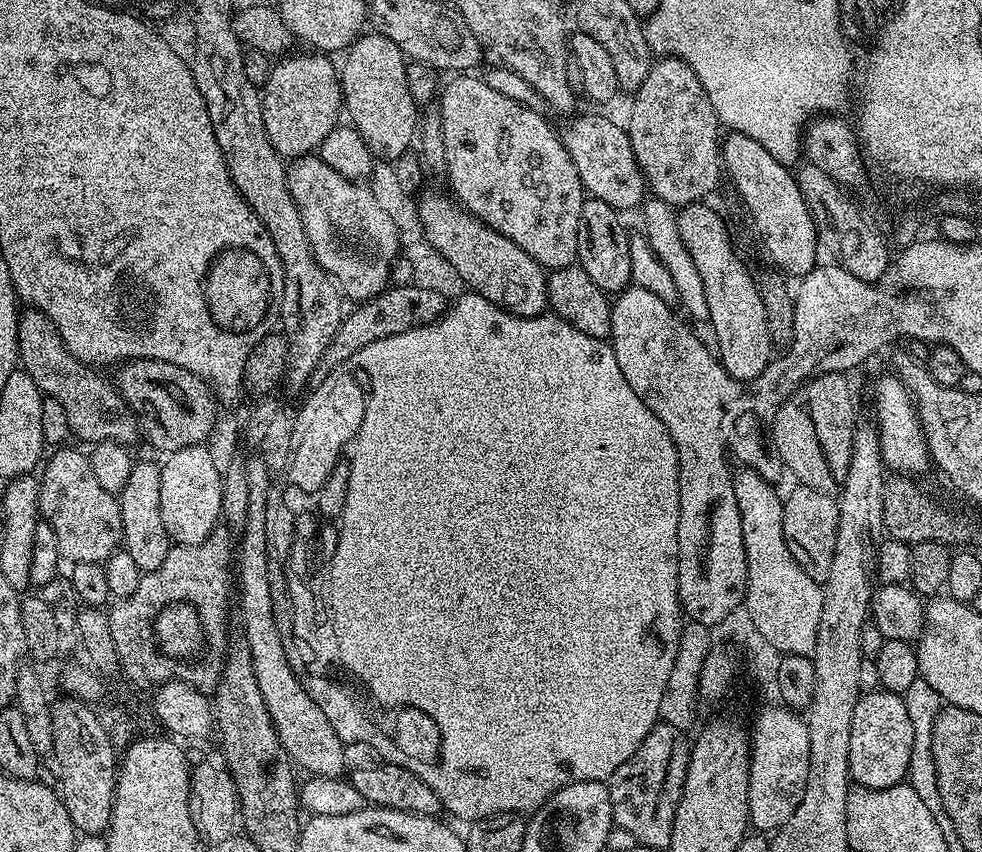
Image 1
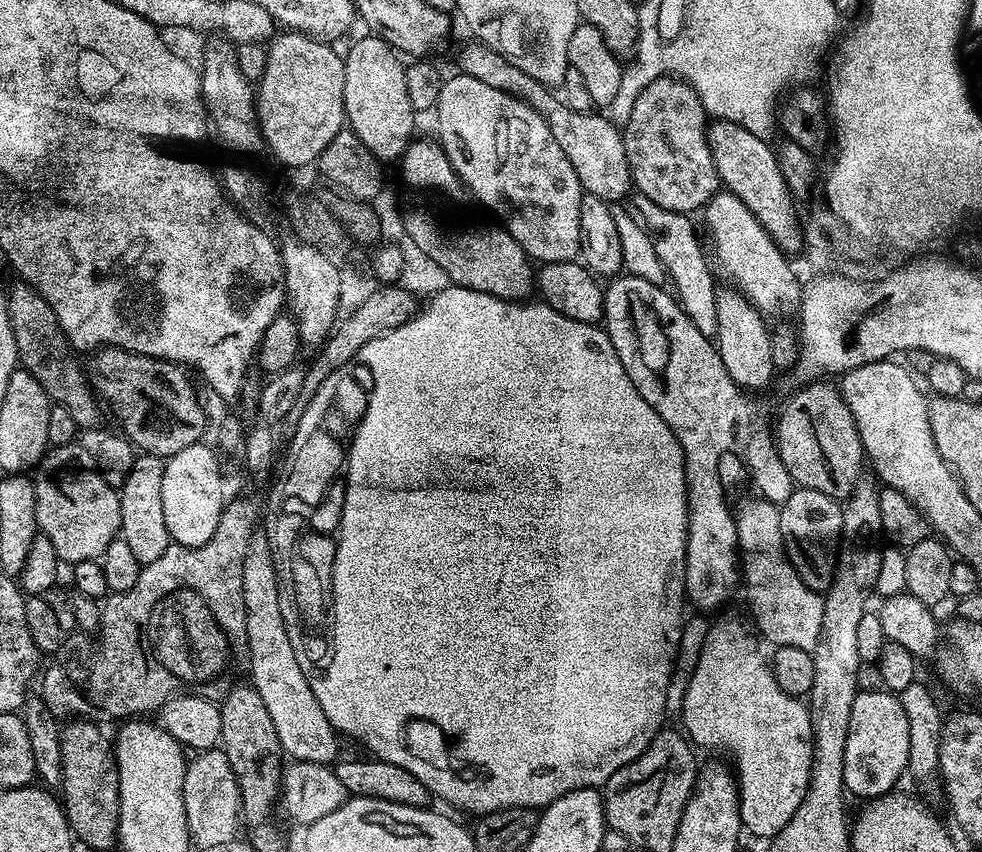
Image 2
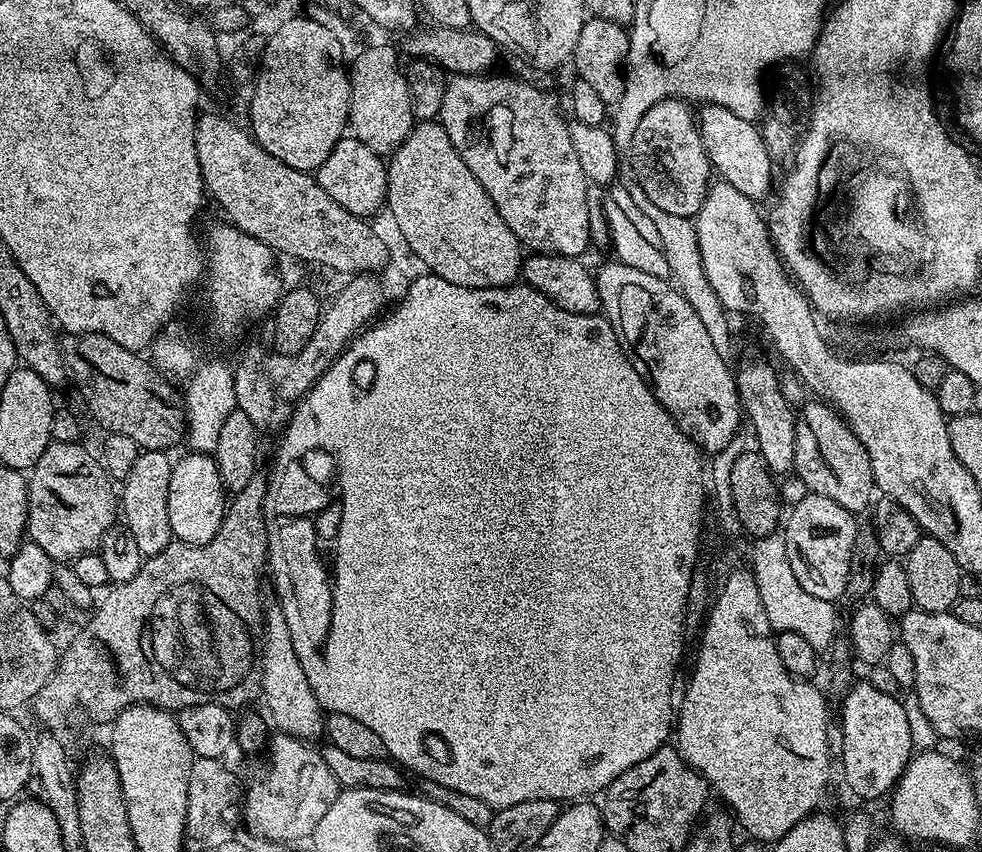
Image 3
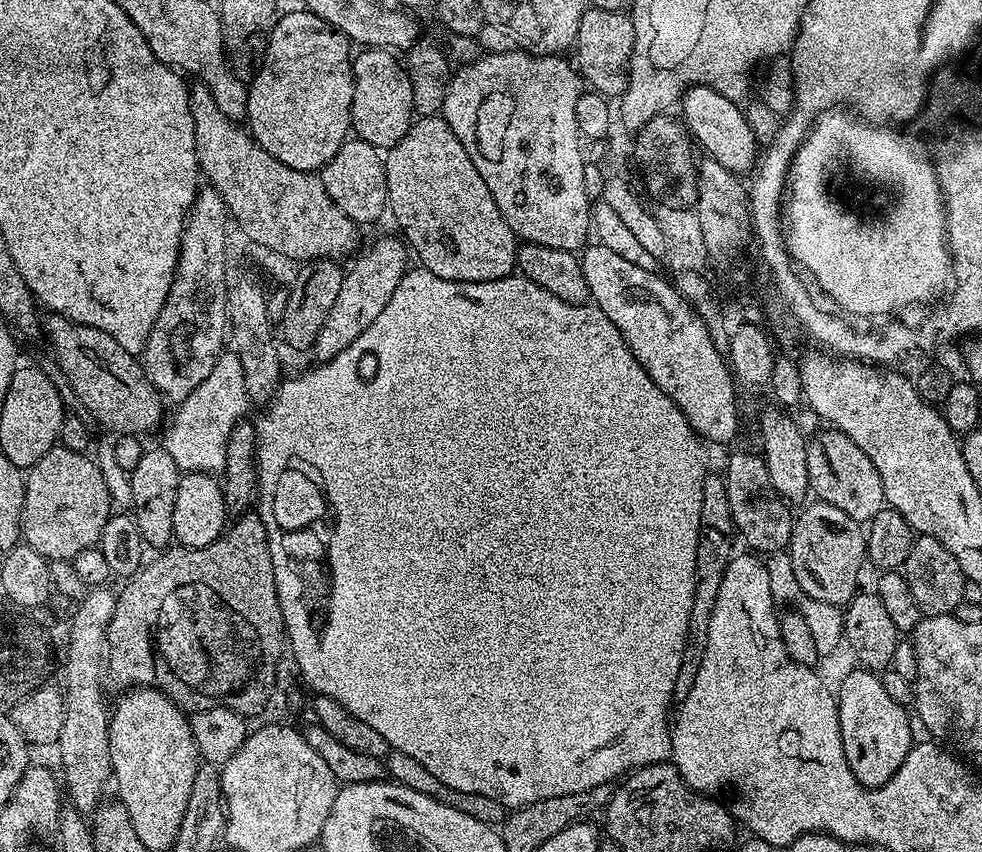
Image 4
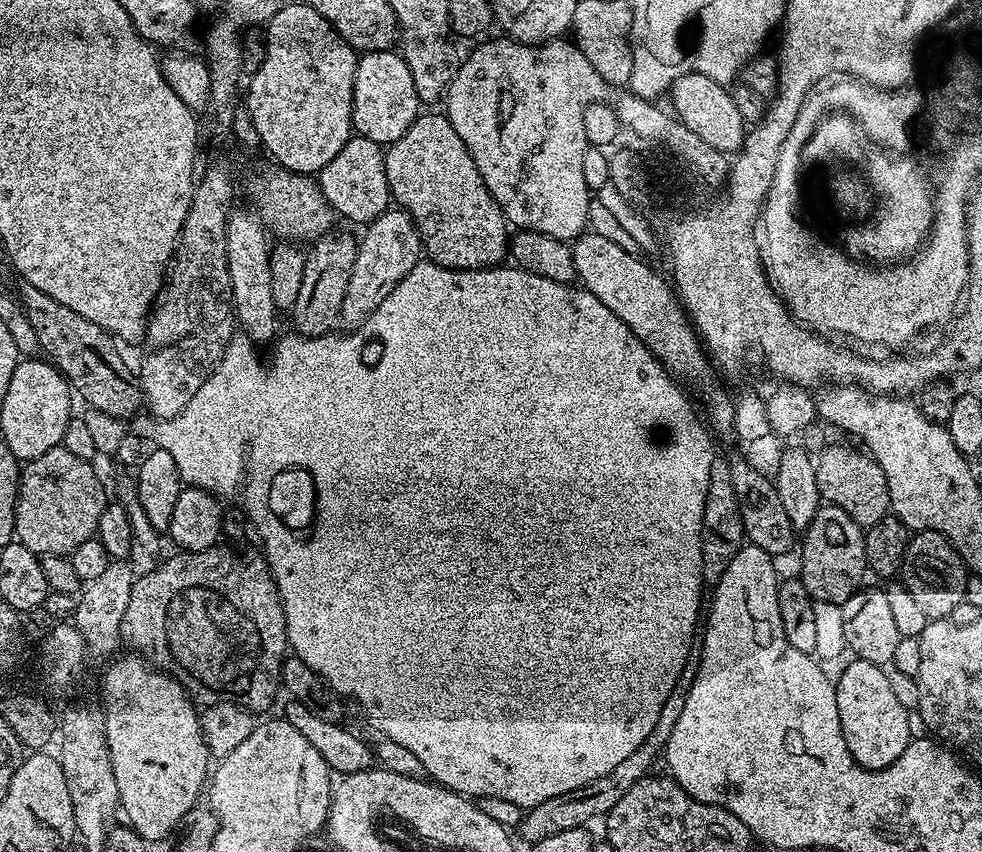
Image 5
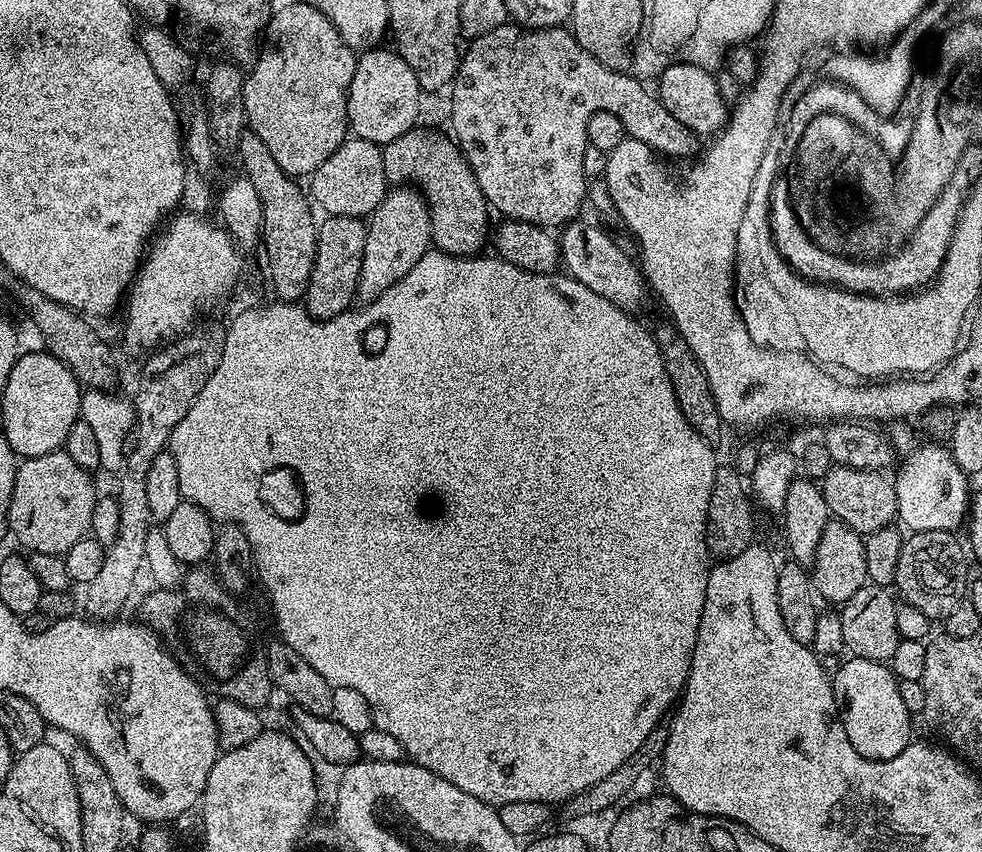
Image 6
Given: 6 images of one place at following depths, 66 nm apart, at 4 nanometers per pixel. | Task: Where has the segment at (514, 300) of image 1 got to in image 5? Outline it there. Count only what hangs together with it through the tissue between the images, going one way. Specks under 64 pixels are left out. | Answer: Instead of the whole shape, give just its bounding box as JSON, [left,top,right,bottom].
[384,110,510,272]

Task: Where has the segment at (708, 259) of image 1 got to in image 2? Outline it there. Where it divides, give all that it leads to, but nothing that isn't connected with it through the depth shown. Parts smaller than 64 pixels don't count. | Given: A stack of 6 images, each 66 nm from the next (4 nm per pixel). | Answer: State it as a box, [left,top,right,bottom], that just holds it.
[715,290,774,389]

